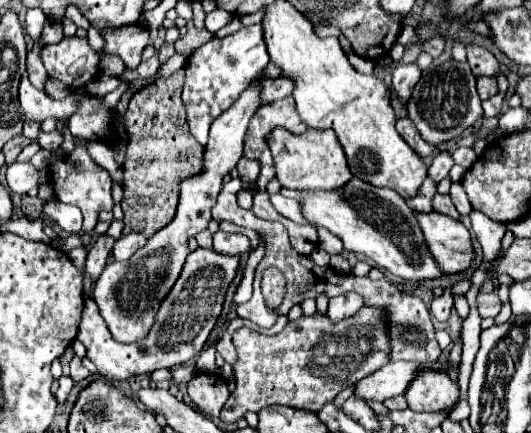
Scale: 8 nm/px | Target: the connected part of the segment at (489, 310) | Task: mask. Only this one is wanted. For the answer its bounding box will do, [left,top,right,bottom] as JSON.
[476,277,500,319]

